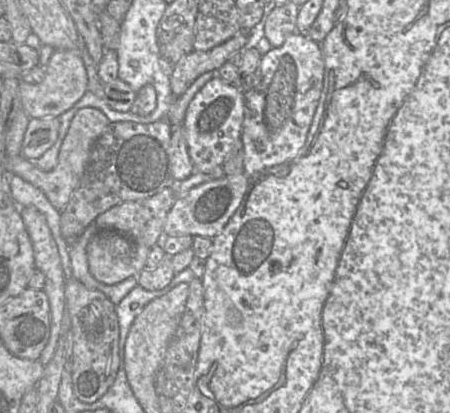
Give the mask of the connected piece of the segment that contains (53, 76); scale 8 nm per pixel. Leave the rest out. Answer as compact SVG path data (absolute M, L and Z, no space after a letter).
M57 49L51 55L41 83L20 82L19 92L22 109L30 118L59 117L72 108L88 90L86 68L77 50Z

